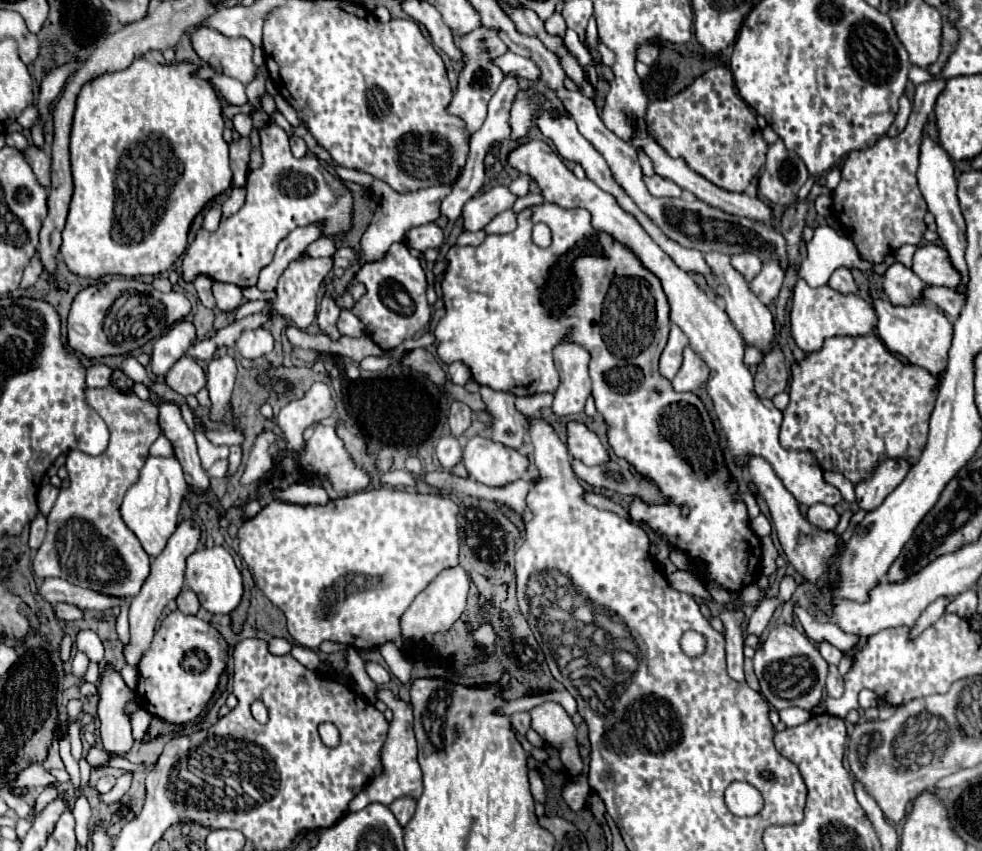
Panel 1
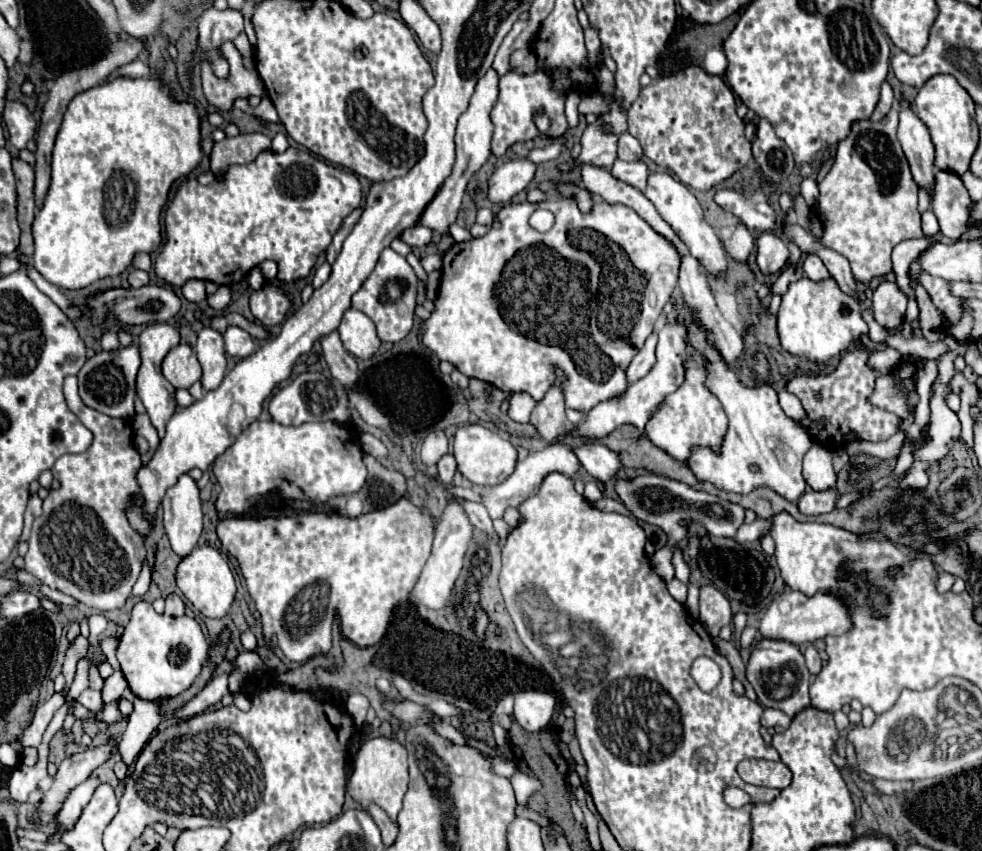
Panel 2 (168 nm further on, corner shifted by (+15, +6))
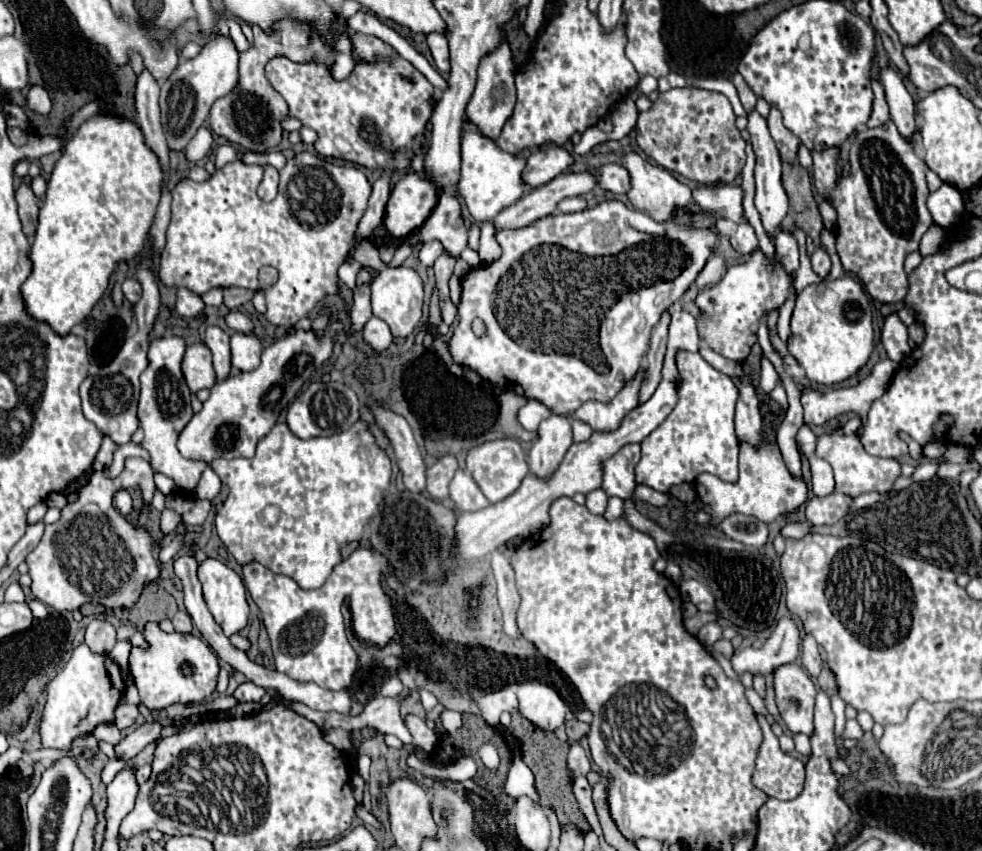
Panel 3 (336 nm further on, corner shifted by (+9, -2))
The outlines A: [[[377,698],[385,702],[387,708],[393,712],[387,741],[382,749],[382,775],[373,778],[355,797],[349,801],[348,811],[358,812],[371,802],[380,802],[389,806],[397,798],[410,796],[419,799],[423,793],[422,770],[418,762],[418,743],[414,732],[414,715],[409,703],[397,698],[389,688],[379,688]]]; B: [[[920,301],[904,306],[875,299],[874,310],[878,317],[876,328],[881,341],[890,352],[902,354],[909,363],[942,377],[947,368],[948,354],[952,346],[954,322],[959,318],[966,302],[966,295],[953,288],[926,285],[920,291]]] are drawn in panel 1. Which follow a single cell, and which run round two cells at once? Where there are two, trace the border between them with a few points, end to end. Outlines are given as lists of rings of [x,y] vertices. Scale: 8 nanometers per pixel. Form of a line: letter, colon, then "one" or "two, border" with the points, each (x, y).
A: one
B: two, border (921, 302), (934, 304), (953, 323)

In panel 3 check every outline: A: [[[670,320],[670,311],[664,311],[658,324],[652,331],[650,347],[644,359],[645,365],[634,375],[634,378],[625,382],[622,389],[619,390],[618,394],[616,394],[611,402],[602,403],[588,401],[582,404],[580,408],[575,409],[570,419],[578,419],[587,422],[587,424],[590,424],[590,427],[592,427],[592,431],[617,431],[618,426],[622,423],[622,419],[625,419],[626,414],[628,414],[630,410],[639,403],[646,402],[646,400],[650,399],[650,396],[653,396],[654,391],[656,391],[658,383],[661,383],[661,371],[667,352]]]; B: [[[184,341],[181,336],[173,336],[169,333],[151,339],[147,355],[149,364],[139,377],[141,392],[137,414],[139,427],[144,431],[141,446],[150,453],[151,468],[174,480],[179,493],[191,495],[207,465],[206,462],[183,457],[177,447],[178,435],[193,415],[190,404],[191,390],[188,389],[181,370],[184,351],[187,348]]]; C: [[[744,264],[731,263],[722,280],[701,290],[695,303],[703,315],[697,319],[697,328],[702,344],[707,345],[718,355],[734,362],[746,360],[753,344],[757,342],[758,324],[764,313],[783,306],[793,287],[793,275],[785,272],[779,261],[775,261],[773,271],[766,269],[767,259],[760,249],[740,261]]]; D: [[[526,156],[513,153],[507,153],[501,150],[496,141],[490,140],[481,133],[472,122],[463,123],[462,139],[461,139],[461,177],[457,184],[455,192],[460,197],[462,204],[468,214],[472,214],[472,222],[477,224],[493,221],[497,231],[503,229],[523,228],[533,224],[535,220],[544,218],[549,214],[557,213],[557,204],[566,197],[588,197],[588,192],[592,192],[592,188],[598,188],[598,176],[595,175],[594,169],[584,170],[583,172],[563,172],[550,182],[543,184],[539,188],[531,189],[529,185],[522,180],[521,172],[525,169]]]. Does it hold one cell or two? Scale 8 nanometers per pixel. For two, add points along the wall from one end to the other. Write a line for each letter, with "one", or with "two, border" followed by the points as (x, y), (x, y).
A: two, border (645, 364), (645, 375), (639, 388), (639, 402)
B: one
C: one
D: two, border (531, 189), (527, 194), (522, 195), (515, 202), (504, 207), (493, 220)

